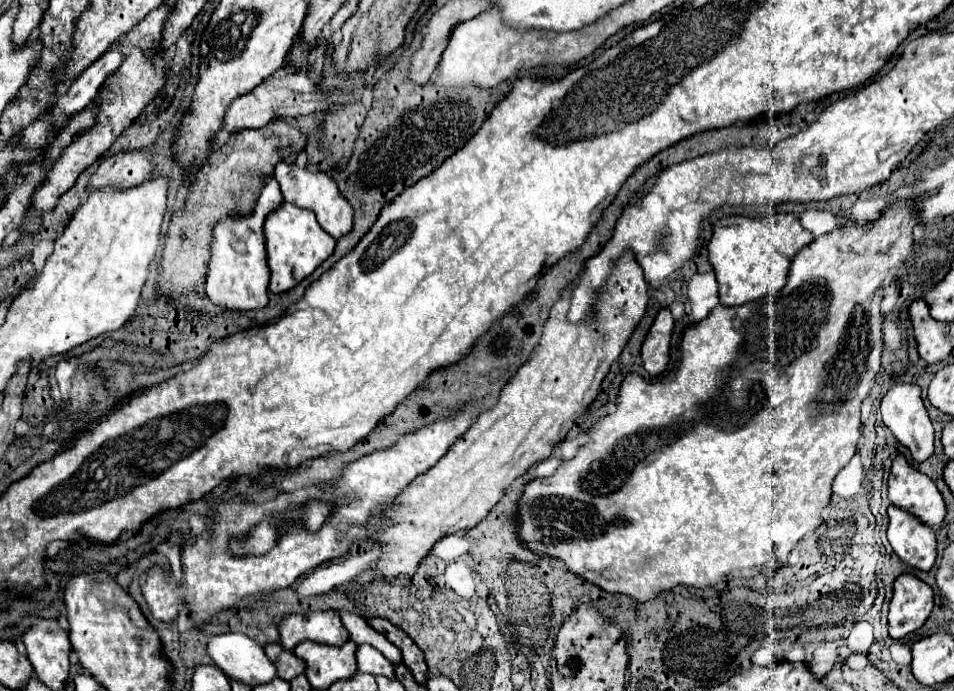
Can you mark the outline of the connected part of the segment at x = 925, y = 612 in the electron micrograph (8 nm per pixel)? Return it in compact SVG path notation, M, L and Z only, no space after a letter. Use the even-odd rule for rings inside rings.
M902 573L894 581L894 597L890 601L890 613L888 613L890 637L892 639L902 639L902 637L914 633L916 629L920 629L924 625L924 621L930 617L932 607L934 607L934 591L932 591L932 587L926 585L924 581L920 581L912 573Z

